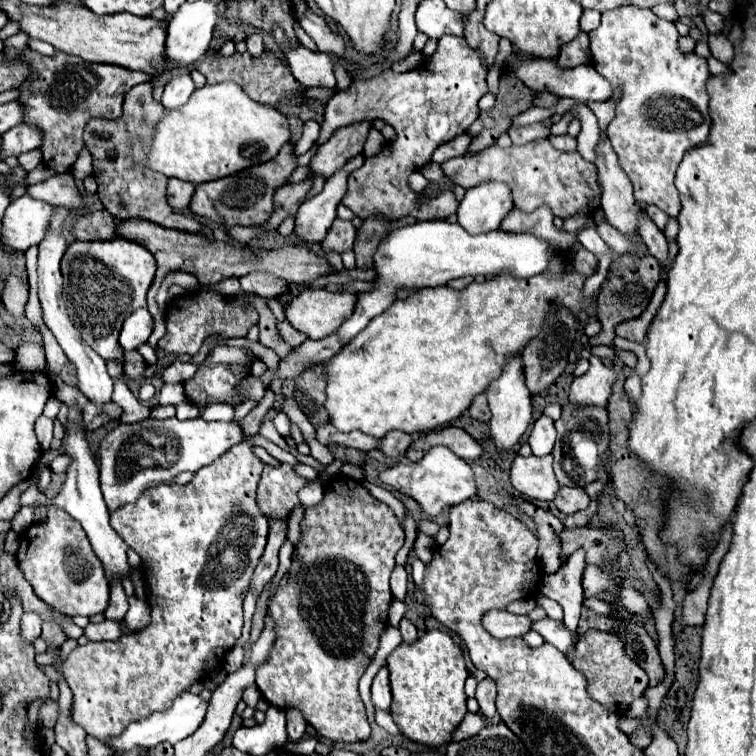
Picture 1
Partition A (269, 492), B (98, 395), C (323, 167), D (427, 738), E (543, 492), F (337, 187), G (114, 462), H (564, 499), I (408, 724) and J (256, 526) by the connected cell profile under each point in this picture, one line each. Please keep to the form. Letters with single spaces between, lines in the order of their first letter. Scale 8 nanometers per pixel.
A
B
C
D I
E
F
G
H
J

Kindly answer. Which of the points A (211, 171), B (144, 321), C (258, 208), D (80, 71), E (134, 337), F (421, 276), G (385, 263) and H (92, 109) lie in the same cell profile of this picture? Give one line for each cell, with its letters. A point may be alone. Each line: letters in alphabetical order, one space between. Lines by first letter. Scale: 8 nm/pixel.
A
B E
C
D H
F G

